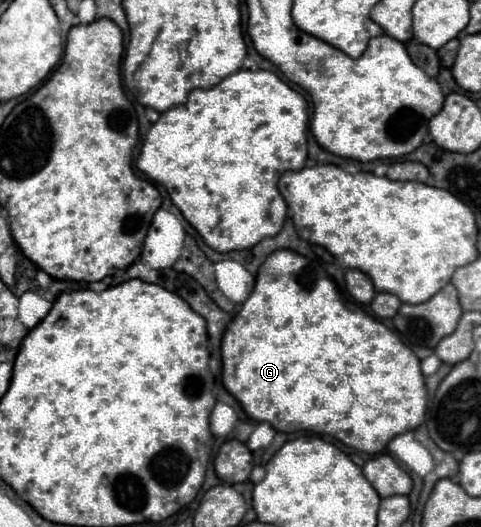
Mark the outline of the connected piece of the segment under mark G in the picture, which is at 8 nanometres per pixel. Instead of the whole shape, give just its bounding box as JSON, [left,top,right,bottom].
[221,249,427,455]

